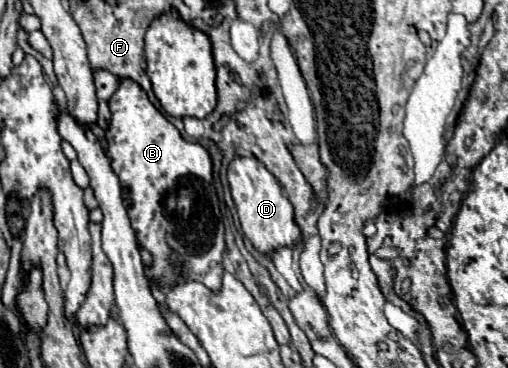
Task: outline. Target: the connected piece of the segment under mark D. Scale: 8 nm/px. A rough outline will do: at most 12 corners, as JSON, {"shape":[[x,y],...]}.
{"shape":[[256,157],[226,177],[240,227],[258,251],[300,241],[292,205]]}

